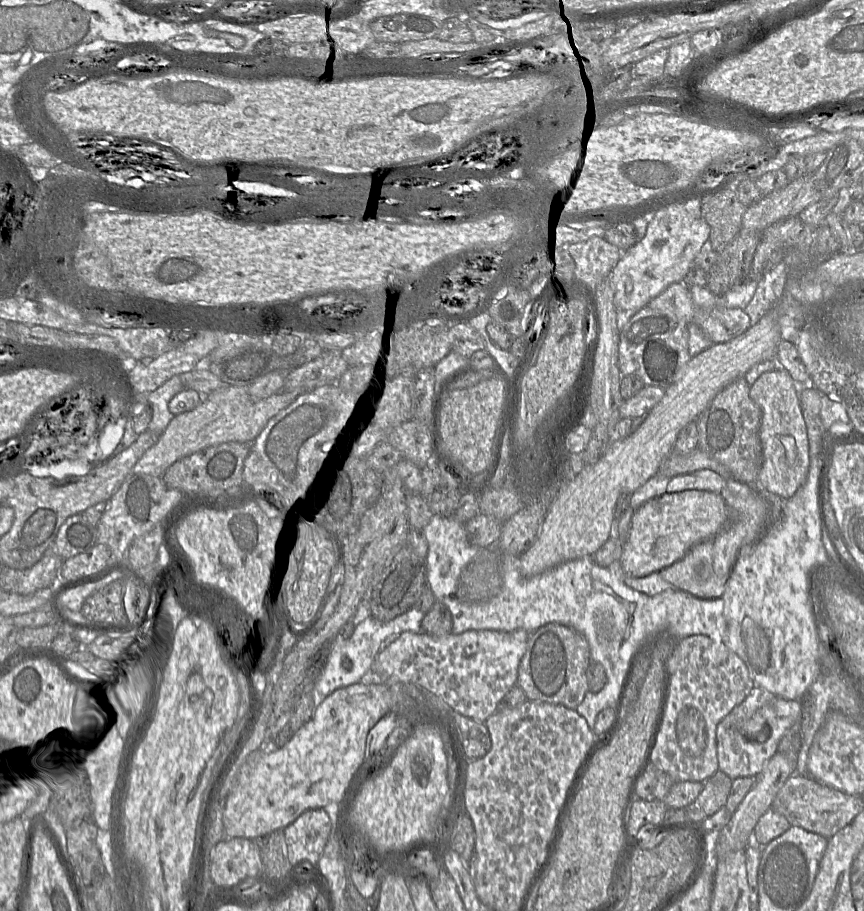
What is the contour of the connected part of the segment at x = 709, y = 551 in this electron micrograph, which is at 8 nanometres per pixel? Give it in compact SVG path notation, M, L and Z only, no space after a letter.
M713 539L697 543L660 575L674 587L701 599L720 598L729 578L719 578L713 567Z

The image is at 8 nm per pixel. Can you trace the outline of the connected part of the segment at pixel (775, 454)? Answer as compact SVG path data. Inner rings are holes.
M783 368L760 375L750 388L750 397L761 411L762 466L756 489L765 497L793 497L805 483L810 465L809 442L795 381Z

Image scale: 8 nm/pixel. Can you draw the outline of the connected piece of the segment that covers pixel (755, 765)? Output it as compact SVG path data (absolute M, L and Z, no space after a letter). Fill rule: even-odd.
M754 686L744 701L732 709L717 725L719 769L731 779L757 777L768 760L778 752L782 737L788 732L798 731L801 711L800 700L784 699L765 688Z

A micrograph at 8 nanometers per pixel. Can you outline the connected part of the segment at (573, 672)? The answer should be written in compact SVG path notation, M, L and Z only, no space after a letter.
M548 623L529 634L517 685L525 692L527 700L576 709L589 691L587 668L591 652L587 639L575 628L560 623Z

